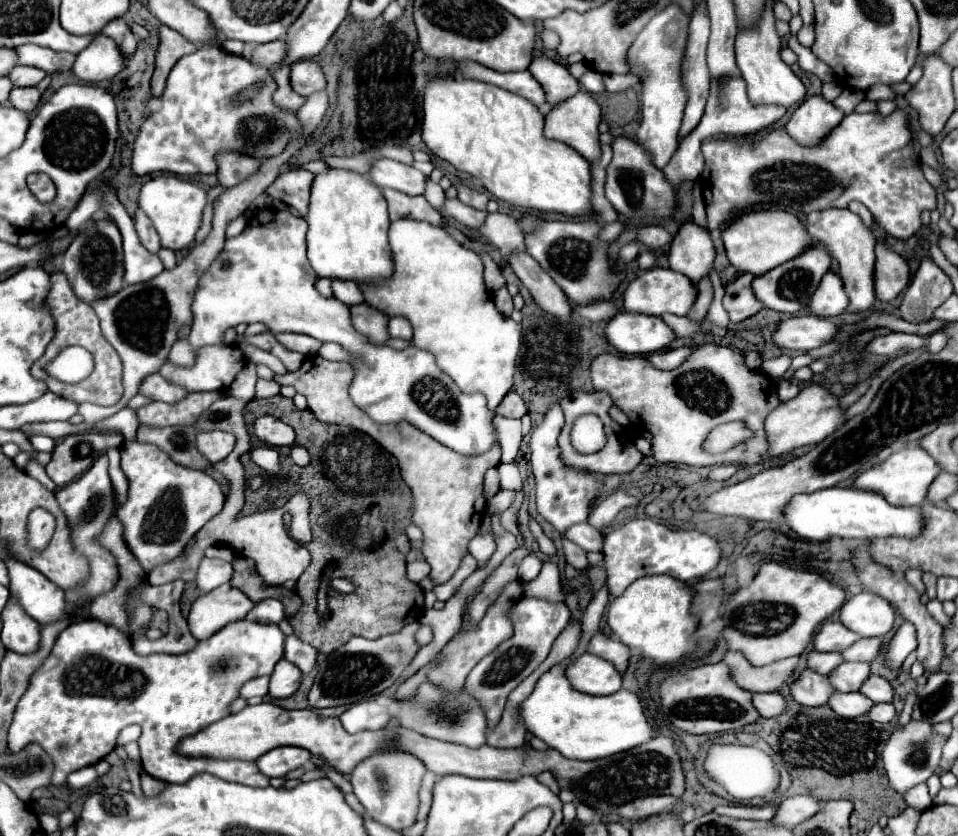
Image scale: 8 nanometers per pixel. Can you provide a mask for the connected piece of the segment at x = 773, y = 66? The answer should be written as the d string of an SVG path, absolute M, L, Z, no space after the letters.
M766 8L762 20L752 30L740 30L736 36L736 62L742 72L742 78L748 84L748 98L752 104L780 104L780 106L794 106L806 98L806 88L802 80L790 70L788 64L780 58L782 38L774 28L774 14Z

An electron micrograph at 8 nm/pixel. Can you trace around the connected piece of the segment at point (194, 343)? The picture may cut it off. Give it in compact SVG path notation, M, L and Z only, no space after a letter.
M264 209L253 217L242 234L228 238L220 256L210 264L210 268L200 278L192 300L192 332L186 340L178 340L172 346L168 360L176 362L178 366L190 366L194 362L194 350L208 346L208 344L222 344L224 332L238 324L252 324L262 322L270 326L270 332L296 332L308 334L320 342L336 342L340 344L352 358L350 366L354 370L354 380L348 388L352 402L364 410L374 422L378 424L398 424L408 422L414 428L420 428L424 434L432 436L436 442L460 452L460 454L482 454L486 452L496 440L492 418L494 412L486 408L486 398L482 394L464 394L458 386L446 376L434 362L434 356L426 350L416 346L408 346L404 350L394 350L386 344L372 344L366 336L360 336L352 328L350 308L340 300L330 300L318 294L314 288L316 272L308 264L306 258L306 232L308 224L304 218L296 218L290 212Z

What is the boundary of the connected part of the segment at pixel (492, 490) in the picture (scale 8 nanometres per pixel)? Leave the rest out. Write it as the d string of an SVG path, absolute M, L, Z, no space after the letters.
M490 468L490 470L486 472L486 482L484 482L484 496L486 496L486 500L490 500L490 498L500 490L498 484L500 484L498 470L496 470L496 468Z

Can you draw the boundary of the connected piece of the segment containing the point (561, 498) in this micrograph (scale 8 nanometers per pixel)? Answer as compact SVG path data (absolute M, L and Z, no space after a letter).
M552 404L546 410L542 422L530 434L530 464L534 470L534 478L536 478L538 514L542 518L546 518L560 534L564 534L564 530L570 528L572 524L586 522L586 518L590 514L590 506L600 490L600 484L592 478L592 474L578 472L578 470L572 470L562 464L560 450L556 444L556 438L558 438L562 426L564 426L562 408L560 408L560 404Z

